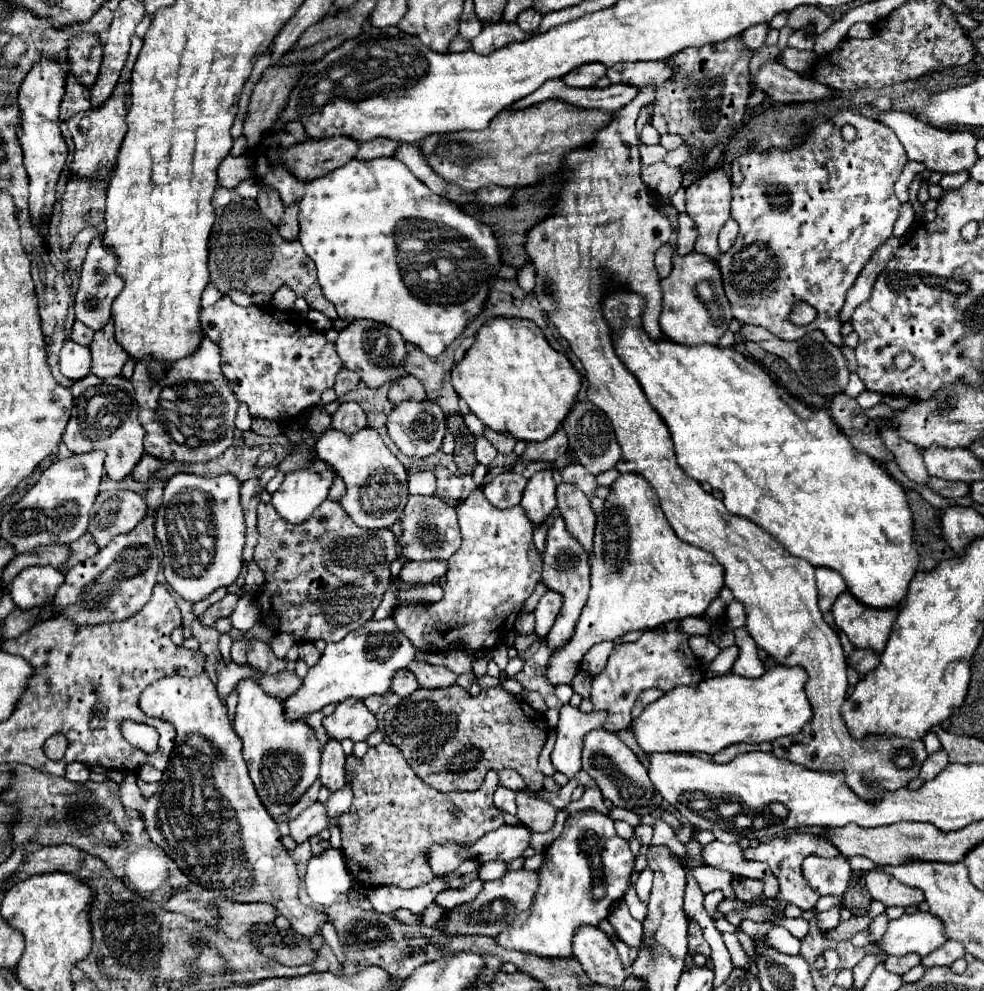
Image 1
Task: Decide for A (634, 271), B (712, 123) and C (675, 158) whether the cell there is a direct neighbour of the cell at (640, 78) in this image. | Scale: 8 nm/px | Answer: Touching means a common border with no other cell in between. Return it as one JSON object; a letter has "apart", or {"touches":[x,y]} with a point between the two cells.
{"A":{"touches":[648,86]},"B":{"touches":[672,77]},"C":"apart"}

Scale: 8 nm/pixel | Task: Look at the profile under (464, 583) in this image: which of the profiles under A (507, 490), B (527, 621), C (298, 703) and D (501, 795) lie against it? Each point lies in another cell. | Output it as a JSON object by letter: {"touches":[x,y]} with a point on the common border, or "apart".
{"A":{"touches":[494,505]},"B":{"touches":[516,618]},"C":{"touches":[403,633]},"D":"apart"}

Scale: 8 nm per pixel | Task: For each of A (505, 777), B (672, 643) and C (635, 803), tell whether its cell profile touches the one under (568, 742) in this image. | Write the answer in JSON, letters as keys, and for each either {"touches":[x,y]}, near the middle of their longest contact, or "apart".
{"A":"apart","B":{"touches":[606,715]},"C":{"touches":[582,745]}}

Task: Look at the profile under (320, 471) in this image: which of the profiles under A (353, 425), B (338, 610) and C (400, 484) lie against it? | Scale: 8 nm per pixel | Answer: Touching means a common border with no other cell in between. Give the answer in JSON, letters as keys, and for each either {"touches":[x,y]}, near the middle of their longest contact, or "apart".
{"A":"apart","B":{"touches":[296,523]},"C":{"touches":[328,464]}}

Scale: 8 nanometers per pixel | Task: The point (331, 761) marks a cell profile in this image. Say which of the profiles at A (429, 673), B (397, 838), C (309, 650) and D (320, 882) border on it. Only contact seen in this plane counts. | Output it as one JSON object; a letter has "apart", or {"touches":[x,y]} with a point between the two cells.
{"A":"apart","B":{"touches":[344,766]},"C":"apart","D":"apart"}

